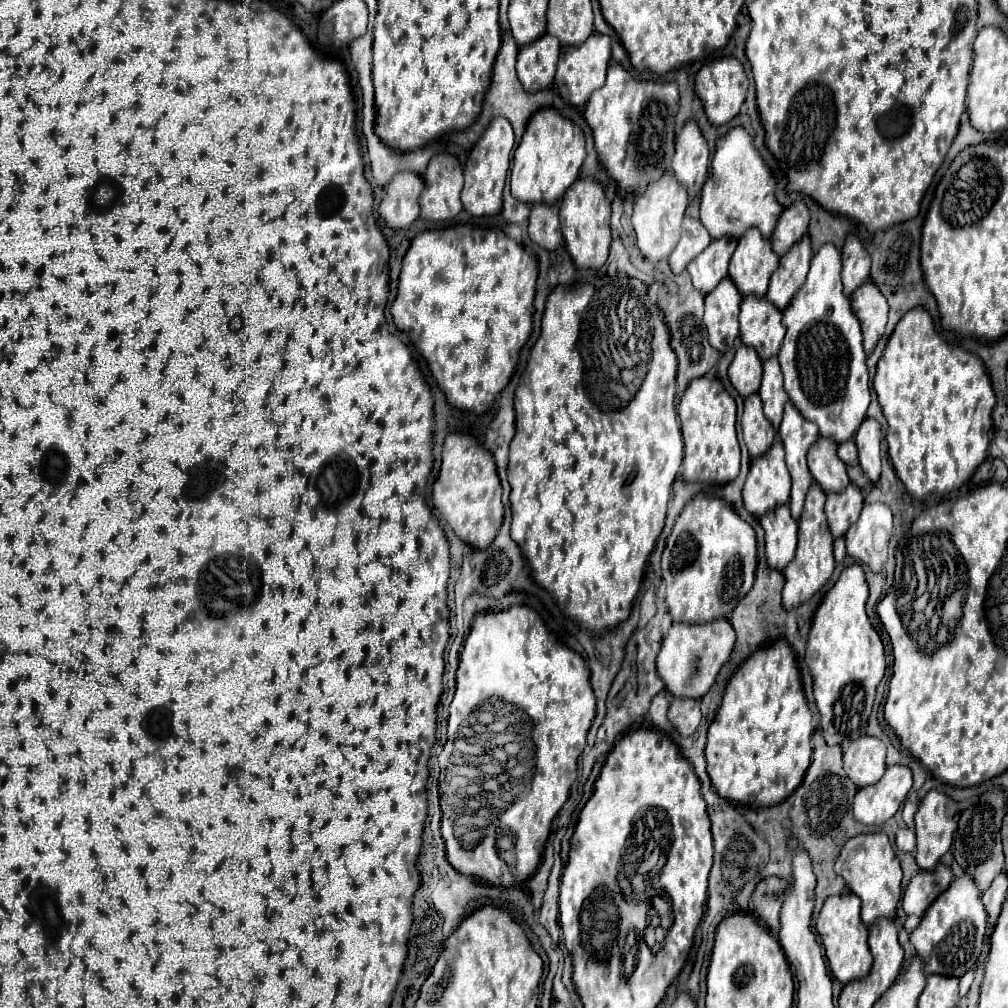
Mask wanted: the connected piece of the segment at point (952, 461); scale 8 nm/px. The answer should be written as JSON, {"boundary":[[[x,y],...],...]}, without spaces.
{"boundary":[[[913,308],[899,320],[895,332],[891,334],[883,358],[877,364],[877,374],[873,380],[875,392],[883,416],[887,420],[885,440],[889,446],[889,458],[895,468],[897,478],[903,482],[905,490],[923,500],[931,492],[953,492],[961,488],[977,470],[977,466],[987,458],[991,442],[991,410],[995,406],[995,392],[991,380],[979,356],[969,354],[959,346],[947,344],[933,328],[933,320],[925,308]]]}

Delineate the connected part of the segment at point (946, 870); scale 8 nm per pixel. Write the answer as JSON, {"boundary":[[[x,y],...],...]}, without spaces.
{"boundary":[[[939,864],[931,872],[917,870],[911,878],[909,888],[903,894],[903,910],[907,914],[921,916],[931,906],[931,902],[949,888],[951,880],[953,880],[953,870],[951,866],[945,864]]]}

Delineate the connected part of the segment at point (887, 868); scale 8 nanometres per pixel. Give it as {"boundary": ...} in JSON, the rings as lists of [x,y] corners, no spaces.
{"boundary":[[[883,832],[861,834],[847,840],[835,862],[835,872],[847,882],[847,888],[861,898],[861,920],[867,926],[871,926],[877,918],[895,918],[897,904],[901,900],[903,872],[891,842]]]}

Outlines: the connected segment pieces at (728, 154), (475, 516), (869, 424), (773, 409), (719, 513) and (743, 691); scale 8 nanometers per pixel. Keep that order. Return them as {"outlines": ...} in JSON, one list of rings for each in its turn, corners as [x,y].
{"outlines":[[[[741,126],[719,138],[711,162],[711,176],[701,190],[701,222],[707,226],[711,238],[741,238],[747,228],[759,228],[765,238],[771,238],[783,212],[775,200],[775,186],[775,178],[761,160],[751,136]]],[[[449,434],[445,438],[439,476],[433,484],[433,506],[469,546],[485,550],[495,540],[503,524],[501,482],[491,454],[473,436]]],[[[863,420],[855,432],[855,444],[859,452],[859,466],[863,468],[871,486],[877,484],[881,476],[881,426],[877,420]]],[[[771,358],[763,364],[763,382],[759,388],[759,396],[763,400],[767,420],[775,428],[779,428],[781,418],[783,418],[783,408],[785,408],[789,396],[783,388],[783,374],[781,374],[777,358]]],[[[705,494],[695,496],[679,514],[671,536],[667,538],[667,546],[661,558],[661,578],[665,580],[667,606],[673,622],[707,624],[717,618],[729,618],[739,600],[751,590],[755,580],[755,566],[757,566],[757,544],[753,528],[747,522],[743,522],[737,516],[737,512],[721,498]]],[[[779,640],[779,644],[751,654],[731,676],[723,702],[707,734],[707,772],[717,794],[729,802],[749,808],[767,808],[791,796],[791,792],[795,792],[795,788],[803,782],[803,776],[811,764],[811,736],[815,732],[811,720],[813,718],[803,694],[799,668],[787,642]]]]}

